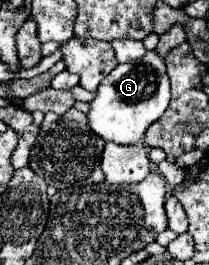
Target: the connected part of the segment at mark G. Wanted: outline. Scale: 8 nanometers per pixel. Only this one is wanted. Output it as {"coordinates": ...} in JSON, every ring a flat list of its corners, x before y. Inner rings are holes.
{"coordinates":[[148,51,140,61,118,65,108,77,104,77,96,91,96,97,90,101,86,119,90,129,104,141,112,141,116,145,134,145,144,137,148,125,162,117,168,103,170,79,164,59,154,51]]}

